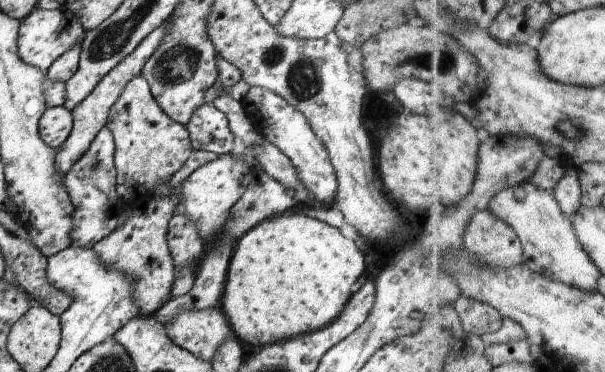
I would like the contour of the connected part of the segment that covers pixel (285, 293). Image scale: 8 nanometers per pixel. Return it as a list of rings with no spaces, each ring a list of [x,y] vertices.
[[[298,213],[262,220],[235,243],[220,309],[238,339],[258,347],[319,330],[332,323],[364,271],[365,252],[338,228]]]

